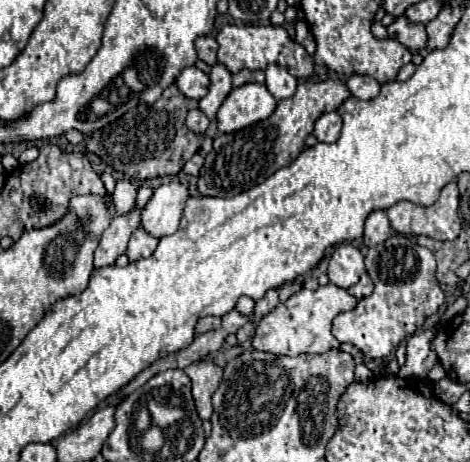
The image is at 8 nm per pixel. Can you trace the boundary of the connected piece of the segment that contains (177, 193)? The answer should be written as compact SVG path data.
M165 181L155 187L151 199L147 201L141 213L141 229L145 229L155 239L165 235L173 235L179 227L185 201L189 199L189 191L179 181Z

